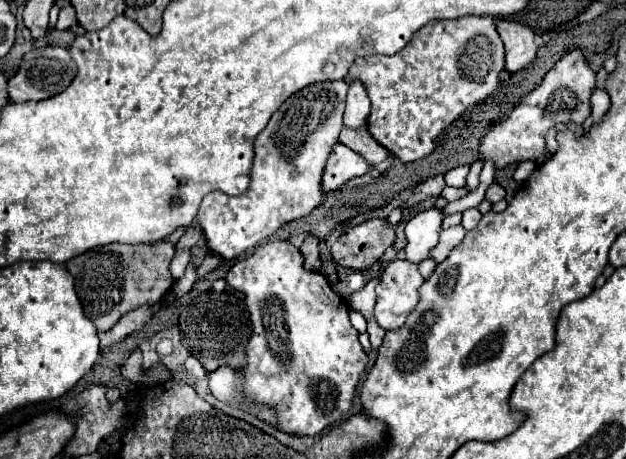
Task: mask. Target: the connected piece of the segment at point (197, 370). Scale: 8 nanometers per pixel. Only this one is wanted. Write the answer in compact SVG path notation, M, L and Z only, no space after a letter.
M191 355L191 357L187 357L187 361L185 361L185 367L187 367L189 375L193 375L193 377L207 377L207 371L203 369L201 361L199 361L199 359L195 359L193 355Z

